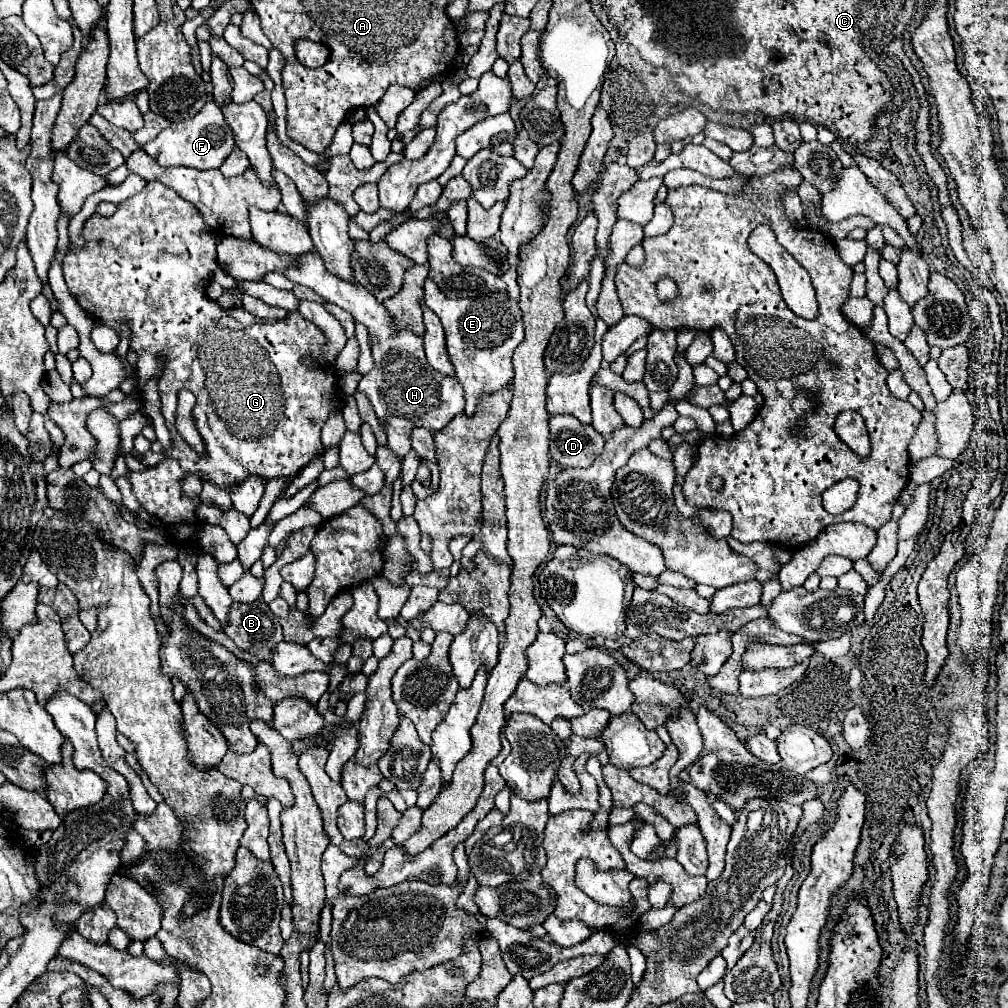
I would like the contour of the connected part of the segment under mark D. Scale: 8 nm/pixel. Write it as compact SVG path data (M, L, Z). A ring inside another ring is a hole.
M572 415L550 417L550 455L562 467L588 467L600 455L604 439L594 427L582 425Z

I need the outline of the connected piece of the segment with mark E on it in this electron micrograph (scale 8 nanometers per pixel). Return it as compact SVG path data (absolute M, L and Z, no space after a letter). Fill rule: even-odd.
M432 279L424 281L424 301L444 325L446 349L456 367L456 379L466 393L464 411L472 415L480 393L498 391L514 377L512 353L524 337L520 307L506 293L498 293L498 303L486 299L448 299Z

